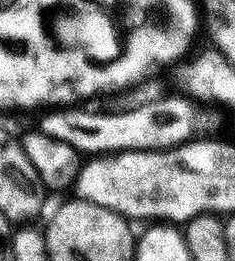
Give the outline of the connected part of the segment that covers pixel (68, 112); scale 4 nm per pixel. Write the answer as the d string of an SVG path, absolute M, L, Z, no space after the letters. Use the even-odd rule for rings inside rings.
M138 103L135 109L126 109L123 113L89 113L86 107L58 107L43 112L41 117L41 132L68 143L79 155L113 155L119 151L135 151L139 145L150 141L150 121L145 103Z

